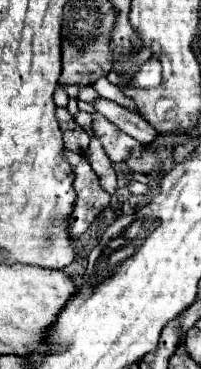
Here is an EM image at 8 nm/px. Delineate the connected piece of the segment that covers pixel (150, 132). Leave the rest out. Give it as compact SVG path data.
M98 98L98 102L94 104L94 108L104 116L108 118L114 126L118 126L122 132L126 132L128 136L136 138L138 142L142 142L144 146L152 144L156 138L158 138L158 132L138 114L118 106L116 102L110 102L106 98Z

